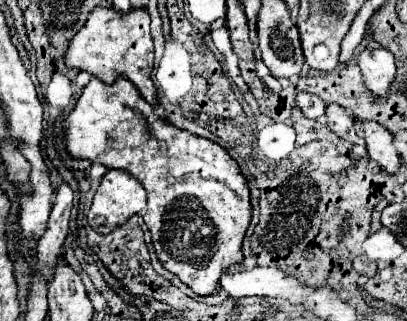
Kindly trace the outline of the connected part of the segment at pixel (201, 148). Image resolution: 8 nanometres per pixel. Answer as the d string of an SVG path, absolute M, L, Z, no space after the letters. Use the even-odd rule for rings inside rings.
M94 77L84 87L74 111L62 123L62 129L66 137L66 153L70 157L100 163L106 169L128 171L142 183L148 193L148 207L142 219L152 233L156 257L164 269L174 273L196 295L212 295L222 273L228 267L244 261L242 241L252 219L250 185L242 175L240 165L228 155L226 149L160 121L152 107L140 97L138 89L124 77L118 77L112 85L106 85Z

